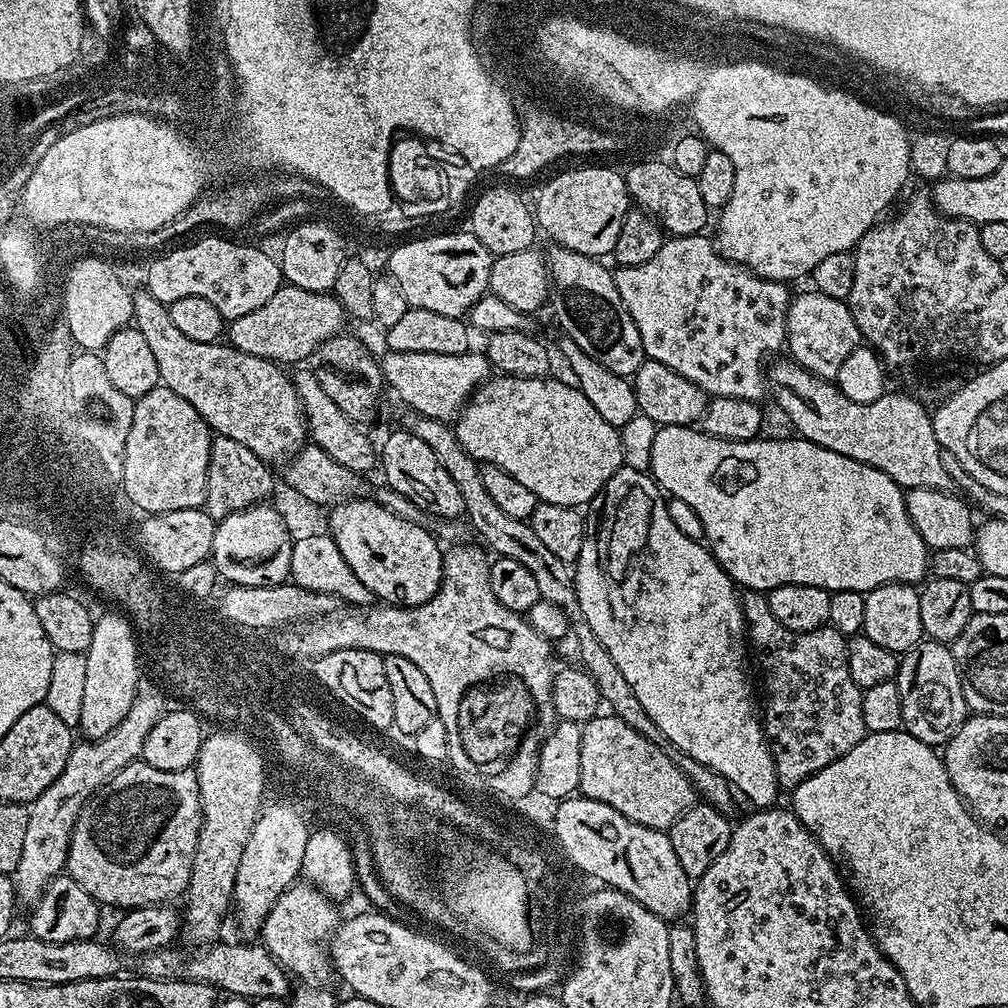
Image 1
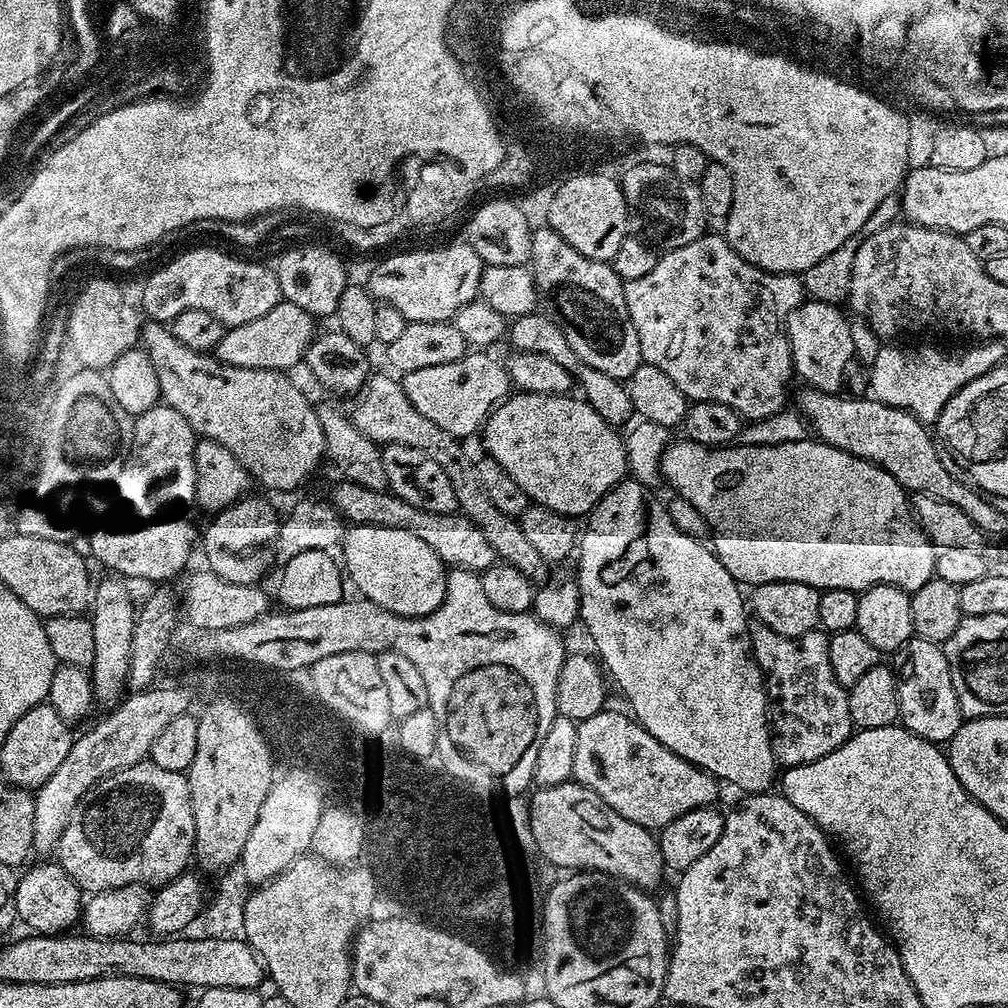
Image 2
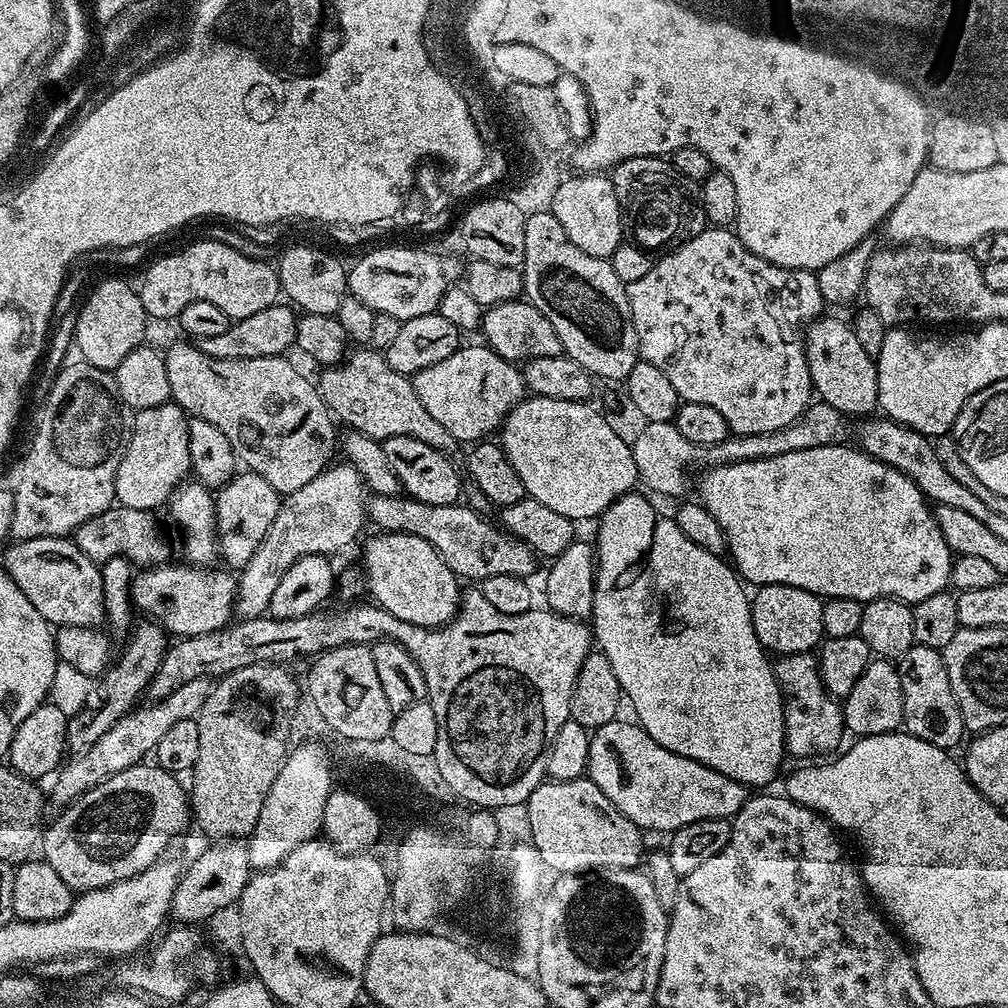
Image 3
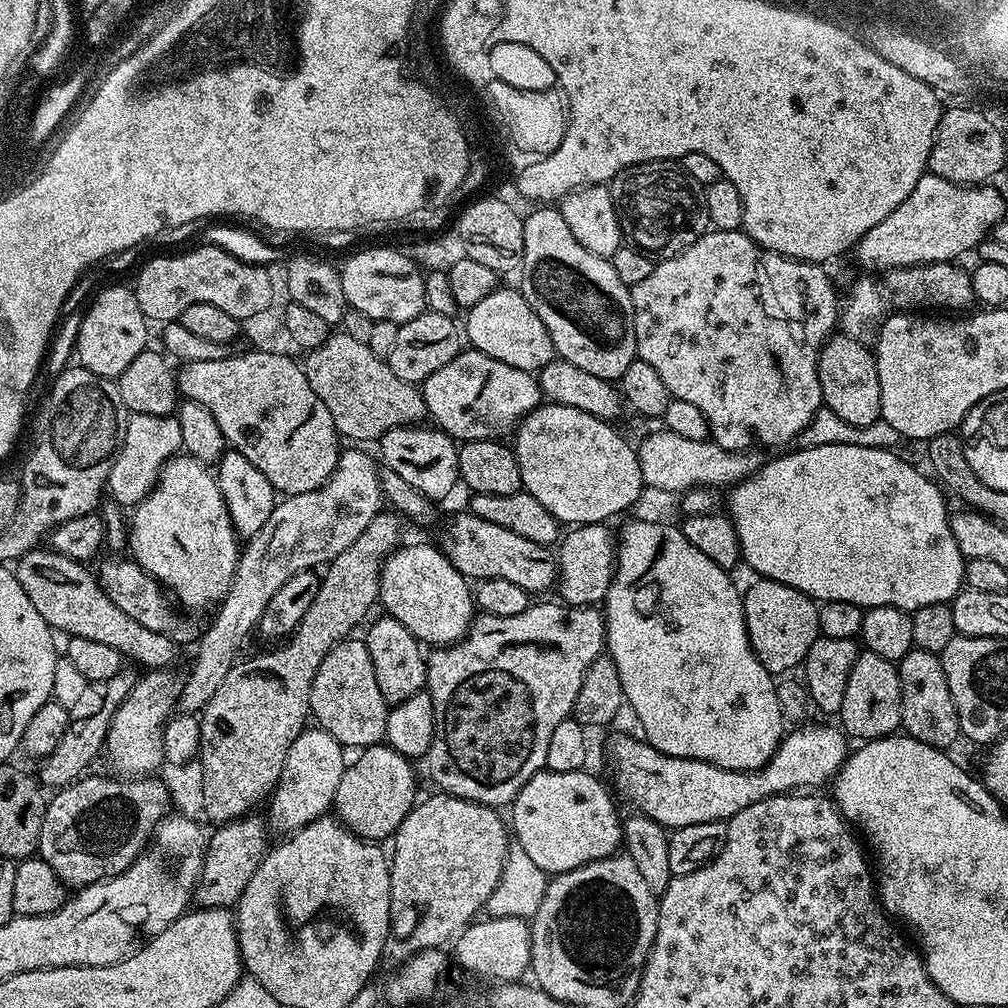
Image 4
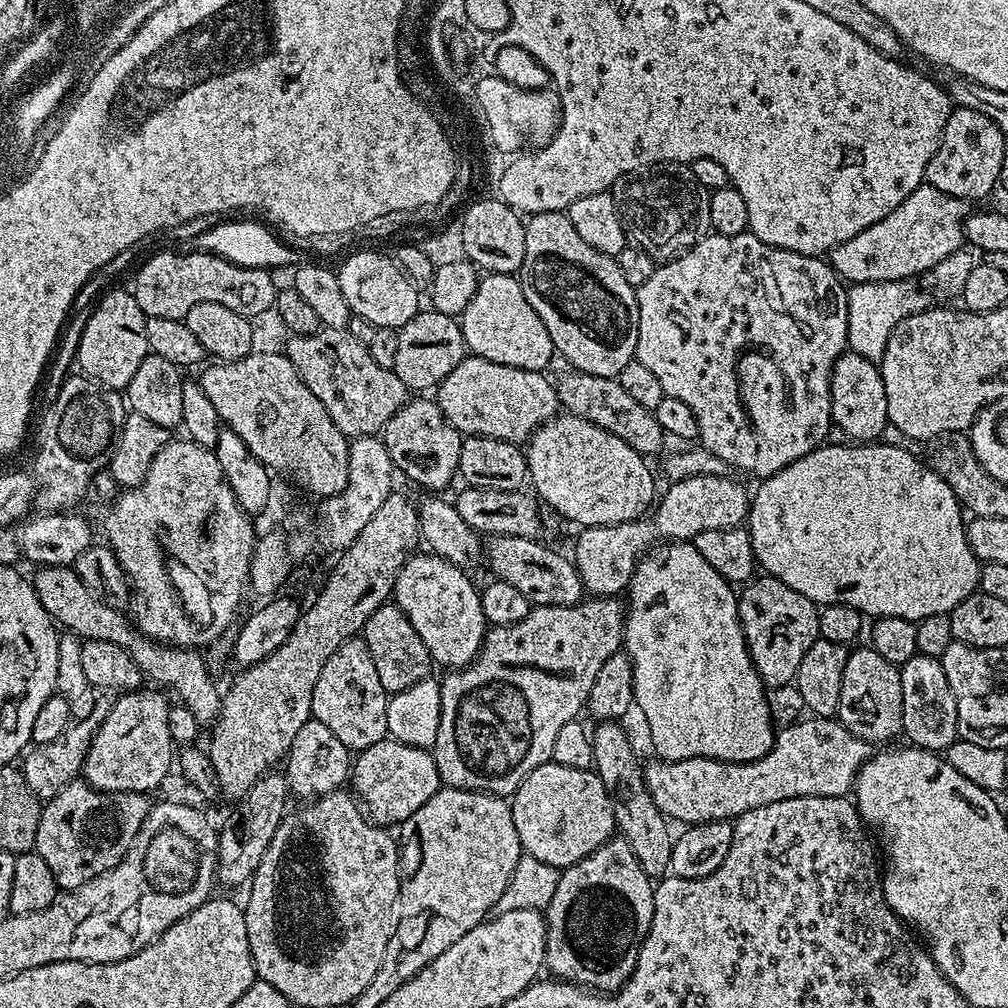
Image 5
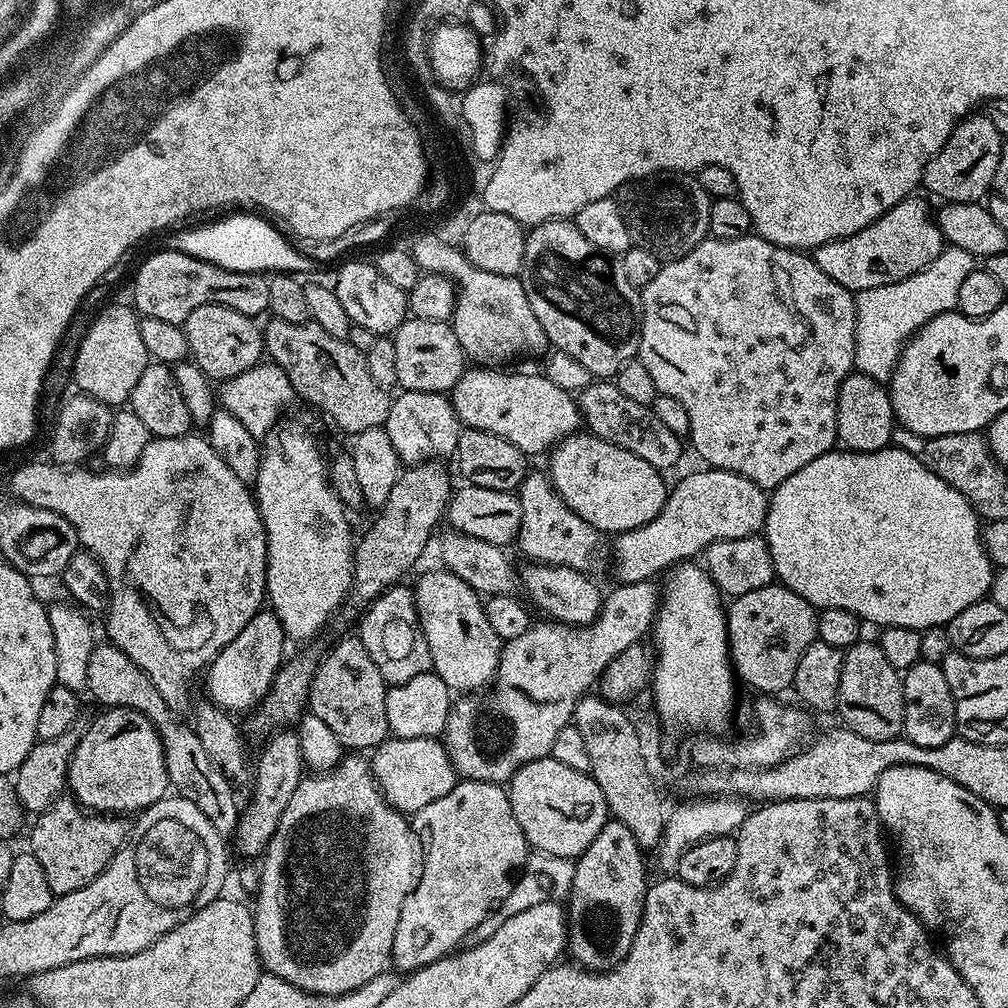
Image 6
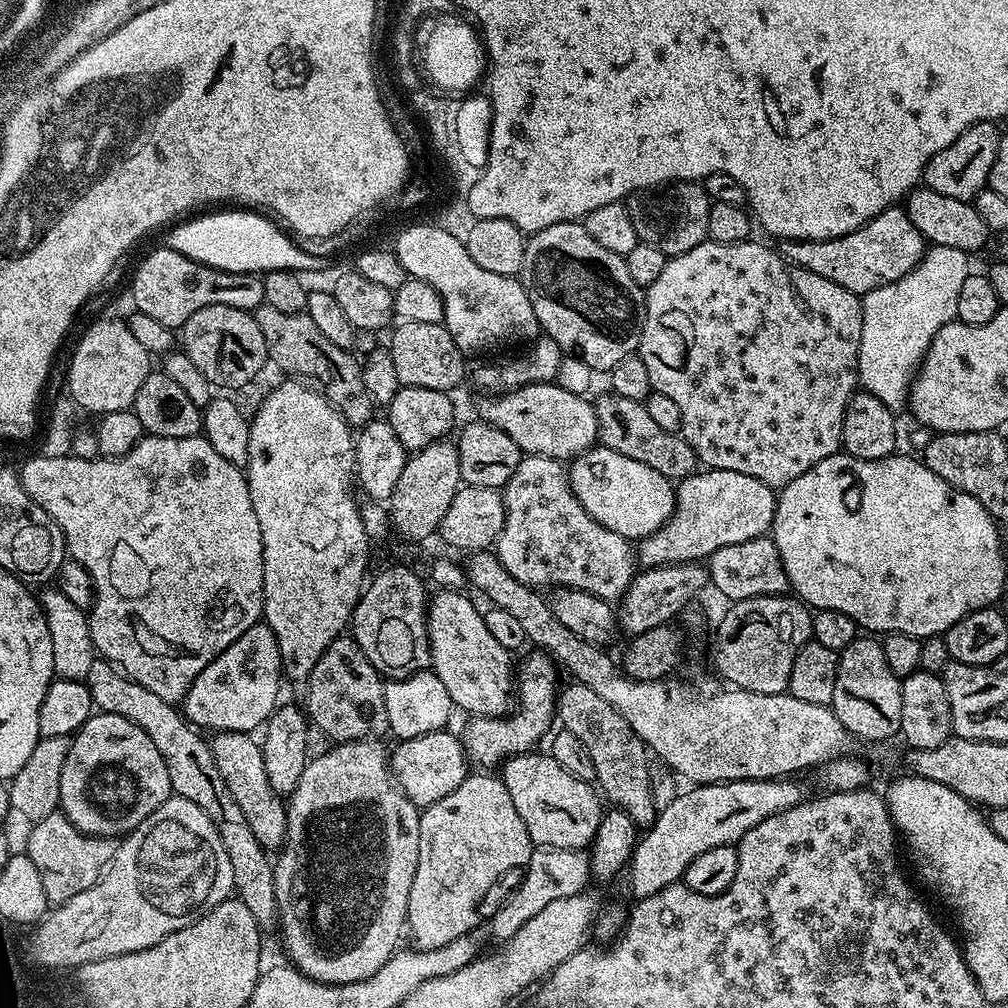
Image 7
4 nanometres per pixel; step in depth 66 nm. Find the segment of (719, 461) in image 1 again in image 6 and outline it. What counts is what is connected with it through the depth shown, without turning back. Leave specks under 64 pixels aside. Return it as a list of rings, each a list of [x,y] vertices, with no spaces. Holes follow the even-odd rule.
[[[889,446],[877,452],[854,452],[851,450],[833,450],[814,458],[798,474],[790,474],[786,482],[782,482],[777,488],[771,489],[768,496],[768,513],[764,518],[762,529],[765,543],[768,544],[772,565],[776,571],[775,579],[785,584],[794,594],[806,598],[812,607],[837,608],[838,610],[850,610],[865,625],[880,624],[881,629],[909,628],[915,632],[923,632],[926,628],[944,628],[966,606],[985,599],[989,595],[992,586],[992,574],[994,565],[988,558],[988,551],[984,548],[982,539],[982,521],[954,486],[942,482],[938,474],[934,474],[924,465],[923,459],[910,454],[904,448]]]

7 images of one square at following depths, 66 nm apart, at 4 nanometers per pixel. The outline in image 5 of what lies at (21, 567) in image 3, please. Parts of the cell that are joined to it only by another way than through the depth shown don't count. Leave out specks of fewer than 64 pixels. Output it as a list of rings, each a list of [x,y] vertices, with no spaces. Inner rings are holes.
[[[71,567],[35,569],[36,576],[31,577],[32,589],[38,594],[42,606],[52,616],[53,621],[61,629],[67,630],[73,636],[79,636],[81,641],[101,640],[114,642],[114,646],[122,646],[134,658],[141,672],[149,681],[157,685],[169,684],[176,688],[180,695],[179,703],[194,714],[197,725],[211,726],[220,716],[221,689],[216,689],[213,675],[208,671],[207,661],[199,651],[191,648],[169,646],[151,636],[145,636],[124,617],[125,613],[111,604],[101,602],[93,596],[92,591],[77,578]]]

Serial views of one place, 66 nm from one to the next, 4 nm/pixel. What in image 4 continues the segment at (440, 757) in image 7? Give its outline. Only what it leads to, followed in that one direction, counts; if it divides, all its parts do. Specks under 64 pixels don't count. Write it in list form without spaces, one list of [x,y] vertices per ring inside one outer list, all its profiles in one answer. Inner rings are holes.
[[[387,743],[372,744],[365,748],[362,758],[354,765],[345,767],[341,781],[338,782],[334,812],[340,823],[345,824],[350,831],[362,837],[363,840],[380,842],[383,841],[383,836],[395,837],[400,824],[406,818],[406,814],[418,800],[418,795],[416,796],[416,772],[412,768],[415,768],[413,761],[402,754],[398,754],[393,748],[389,748]]]

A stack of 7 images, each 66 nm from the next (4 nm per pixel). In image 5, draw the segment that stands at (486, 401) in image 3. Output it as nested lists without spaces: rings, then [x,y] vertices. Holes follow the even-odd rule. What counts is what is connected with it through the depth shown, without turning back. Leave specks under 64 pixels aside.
[[[468,354],[435,389],[434,399],[446,422],[464,436],[485,436],[523,445],[536,429],[557,415],[556,386],[546,377],[544,372],[502,366]]]

